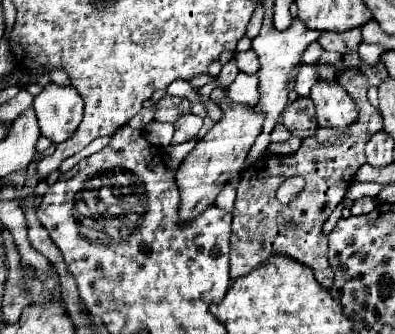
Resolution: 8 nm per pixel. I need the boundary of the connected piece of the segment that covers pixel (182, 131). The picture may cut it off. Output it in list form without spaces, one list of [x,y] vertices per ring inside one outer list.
[[[183,100],[179,104],[179,110],[183,112],[181,118],[175,122],[175,136],[173,136],[173,142],[171,144],[183,144],[183,142],[189,142],[189,140],[197,140],[197,134],[203,126],[203,118],[199,116],[193,116],[189,114],[189,100]]]

